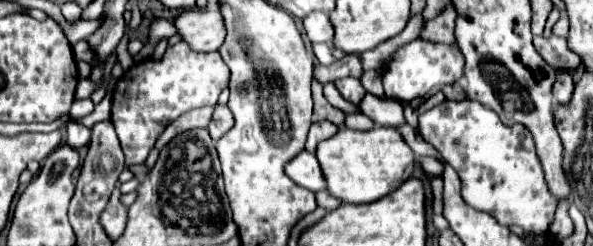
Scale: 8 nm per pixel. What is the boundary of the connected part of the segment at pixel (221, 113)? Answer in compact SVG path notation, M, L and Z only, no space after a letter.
M216 105L214 115L210 119L210 125L208 125L208 131L210 131L212 139L222 137L222 133L226 133L232 125L234 125L234 119L232 119L232 113L230 113L228 105Z

